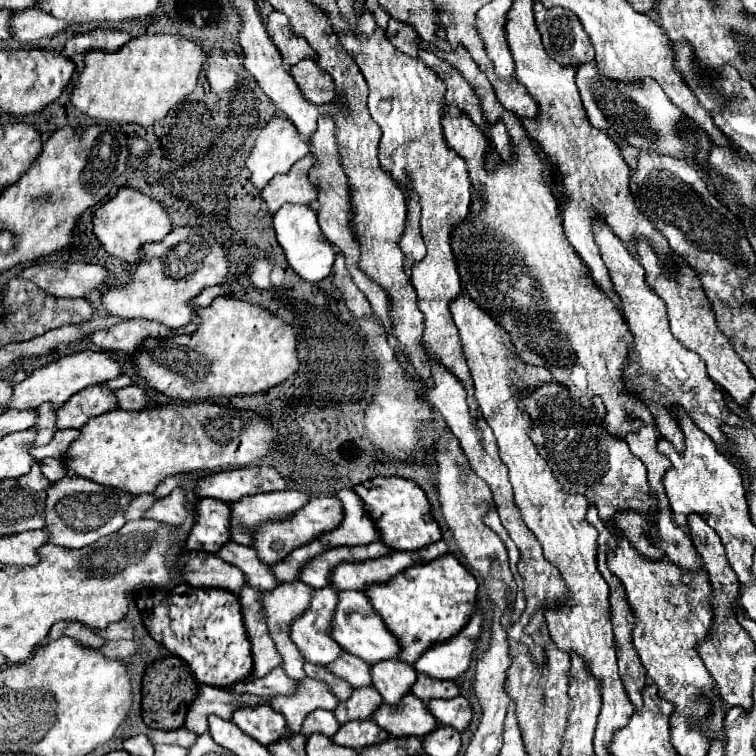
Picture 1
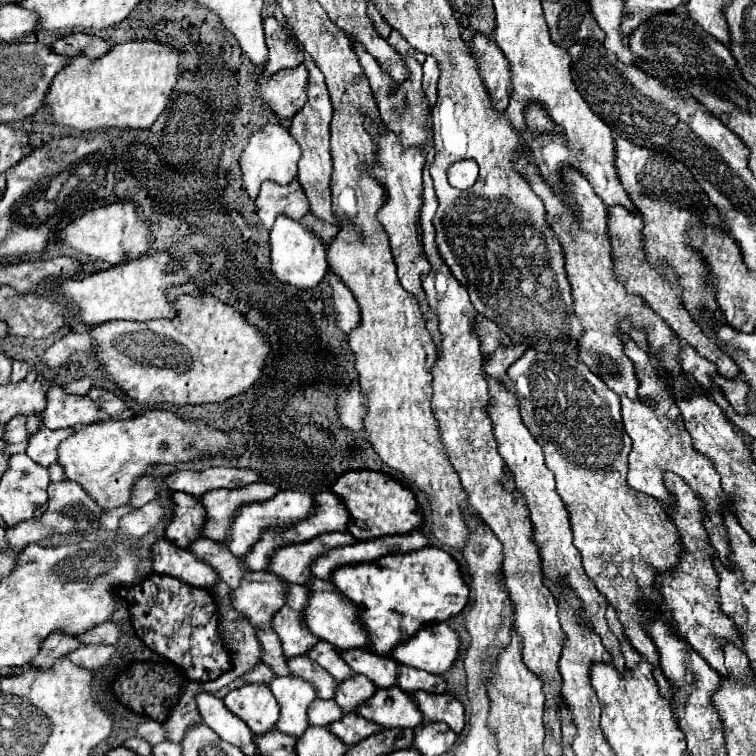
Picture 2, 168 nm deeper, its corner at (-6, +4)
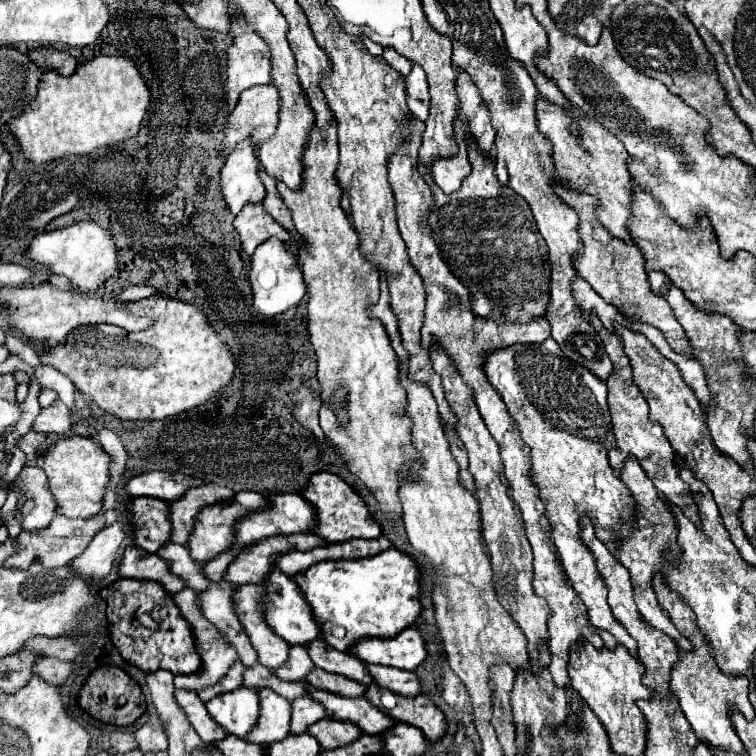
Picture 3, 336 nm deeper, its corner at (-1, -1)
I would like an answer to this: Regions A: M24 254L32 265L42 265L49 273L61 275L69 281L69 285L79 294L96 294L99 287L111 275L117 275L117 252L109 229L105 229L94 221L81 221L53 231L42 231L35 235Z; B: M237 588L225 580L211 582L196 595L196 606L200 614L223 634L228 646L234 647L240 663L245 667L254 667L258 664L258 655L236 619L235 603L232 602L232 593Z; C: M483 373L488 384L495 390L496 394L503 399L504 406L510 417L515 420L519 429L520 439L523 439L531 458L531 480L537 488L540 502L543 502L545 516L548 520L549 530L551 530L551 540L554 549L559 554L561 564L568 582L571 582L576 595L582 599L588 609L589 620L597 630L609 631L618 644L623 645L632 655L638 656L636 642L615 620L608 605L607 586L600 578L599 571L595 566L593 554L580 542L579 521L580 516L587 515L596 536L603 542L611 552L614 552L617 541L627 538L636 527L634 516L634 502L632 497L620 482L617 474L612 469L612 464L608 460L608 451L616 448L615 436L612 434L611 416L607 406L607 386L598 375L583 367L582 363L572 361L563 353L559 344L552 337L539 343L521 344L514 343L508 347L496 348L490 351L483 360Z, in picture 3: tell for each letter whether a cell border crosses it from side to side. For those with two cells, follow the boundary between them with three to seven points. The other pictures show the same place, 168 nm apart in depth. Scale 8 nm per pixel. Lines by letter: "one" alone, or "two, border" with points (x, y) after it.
A: one
B: one
C: one

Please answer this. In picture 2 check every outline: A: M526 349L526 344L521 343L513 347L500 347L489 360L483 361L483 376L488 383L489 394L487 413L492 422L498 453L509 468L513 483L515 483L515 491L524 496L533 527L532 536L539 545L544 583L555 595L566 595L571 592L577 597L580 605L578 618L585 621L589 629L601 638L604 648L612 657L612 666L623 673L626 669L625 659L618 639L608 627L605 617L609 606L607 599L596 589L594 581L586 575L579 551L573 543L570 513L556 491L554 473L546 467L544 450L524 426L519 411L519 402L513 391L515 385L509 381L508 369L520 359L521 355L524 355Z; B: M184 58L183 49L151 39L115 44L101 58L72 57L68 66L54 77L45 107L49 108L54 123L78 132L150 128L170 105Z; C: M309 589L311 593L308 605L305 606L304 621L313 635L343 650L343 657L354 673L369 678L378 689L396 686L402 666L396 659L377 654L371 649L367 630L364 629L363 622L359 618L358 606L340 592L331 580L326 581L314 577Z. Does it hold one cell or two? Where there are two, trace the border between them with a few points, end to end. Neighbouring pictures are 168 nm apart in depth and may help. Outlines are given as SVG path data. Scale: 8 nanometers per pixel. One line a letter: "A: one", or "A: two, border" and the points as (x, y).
A: two, border (483, 373), (486, 372), (492, 375), (512, 391)
B: one
C: two, border (370, 649), (353, 648), (343, 651)

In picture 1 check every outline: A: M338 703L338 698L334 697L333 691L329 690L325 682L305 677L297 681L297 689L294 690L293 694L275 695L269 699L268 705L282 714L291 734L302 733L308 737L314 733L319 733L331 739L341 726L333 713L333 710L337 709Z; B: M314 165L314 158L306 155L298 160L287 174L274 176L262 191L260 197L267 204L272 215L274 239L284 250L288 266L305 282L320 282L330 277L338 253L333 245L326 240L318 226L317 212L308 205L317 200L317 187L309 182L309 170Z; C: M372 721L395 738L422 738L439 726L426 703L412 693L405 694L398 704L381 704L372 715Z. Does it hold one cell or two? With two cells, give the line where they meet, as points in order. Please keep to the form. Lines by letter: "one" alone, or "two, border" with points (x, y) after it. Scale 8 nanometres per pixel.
A: two, border (332, 711), (321, 708), (314, 709), (303, 720), (301, 732)
B: two, border (307, 205), (287, 202), (272, 215)
C: one

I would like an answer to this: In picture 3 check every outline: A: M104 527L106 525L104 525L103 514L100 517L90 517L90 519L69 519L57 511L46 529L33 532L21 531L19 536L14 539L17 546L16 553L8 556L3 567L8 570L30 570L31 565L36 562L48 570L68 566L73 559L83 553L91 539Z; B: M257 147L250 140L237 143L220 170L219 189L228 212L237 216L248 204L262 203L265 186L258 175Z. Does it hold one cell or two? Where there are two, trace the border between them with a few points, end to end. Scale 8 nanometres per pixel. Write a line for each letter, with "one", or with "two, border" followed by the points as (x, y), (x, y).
A: one
B: one

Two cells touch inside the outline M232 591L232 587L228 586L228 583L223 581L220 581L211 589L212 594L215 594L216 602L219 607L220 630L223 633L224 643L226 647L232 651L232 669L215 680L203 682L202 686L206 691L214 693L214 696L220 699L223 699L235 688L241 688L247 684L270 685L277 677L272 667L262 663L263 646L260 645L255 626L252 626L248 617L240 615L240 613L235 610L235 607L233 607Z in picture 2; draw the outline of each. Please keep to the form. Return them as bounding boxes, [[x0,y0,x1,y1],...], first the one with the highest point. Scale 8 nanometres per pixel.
[[202,581,263,693],[214,663,276,699]]

